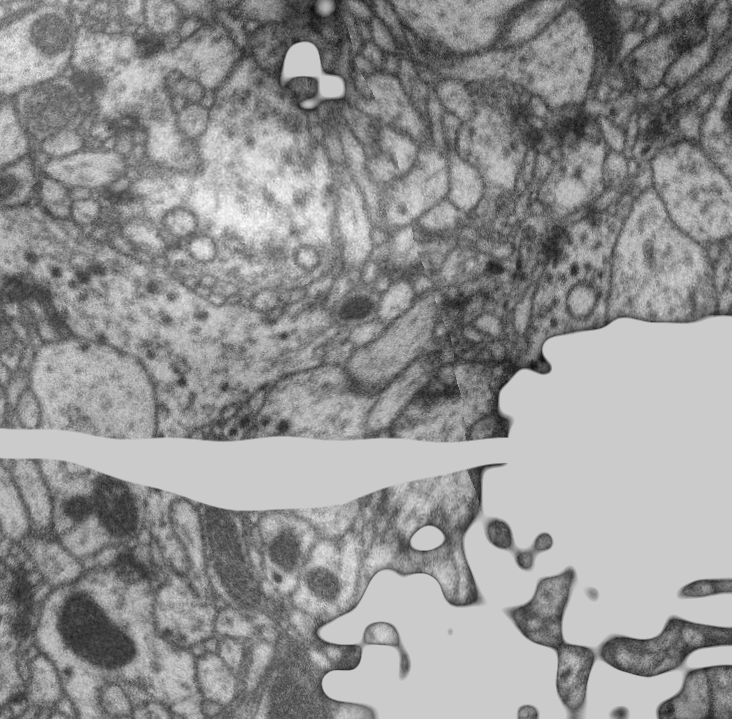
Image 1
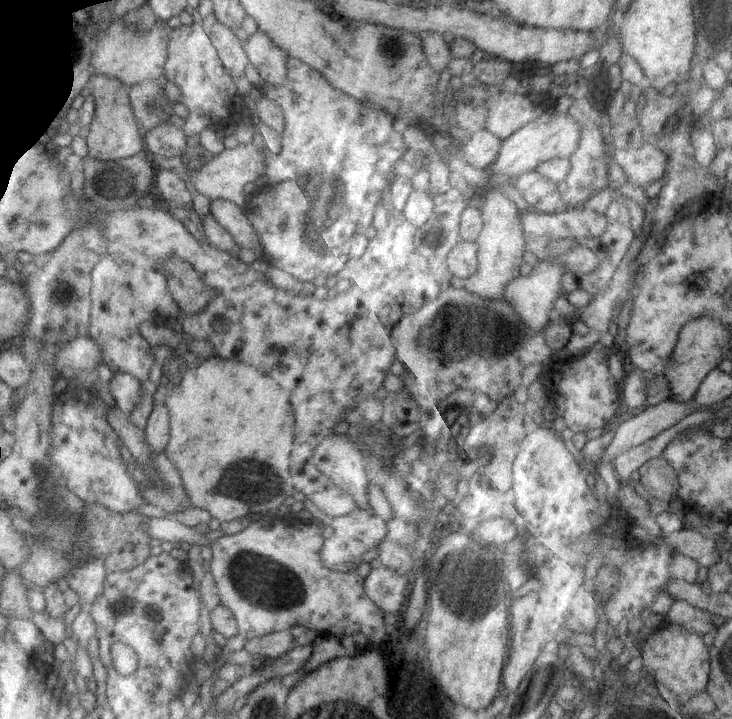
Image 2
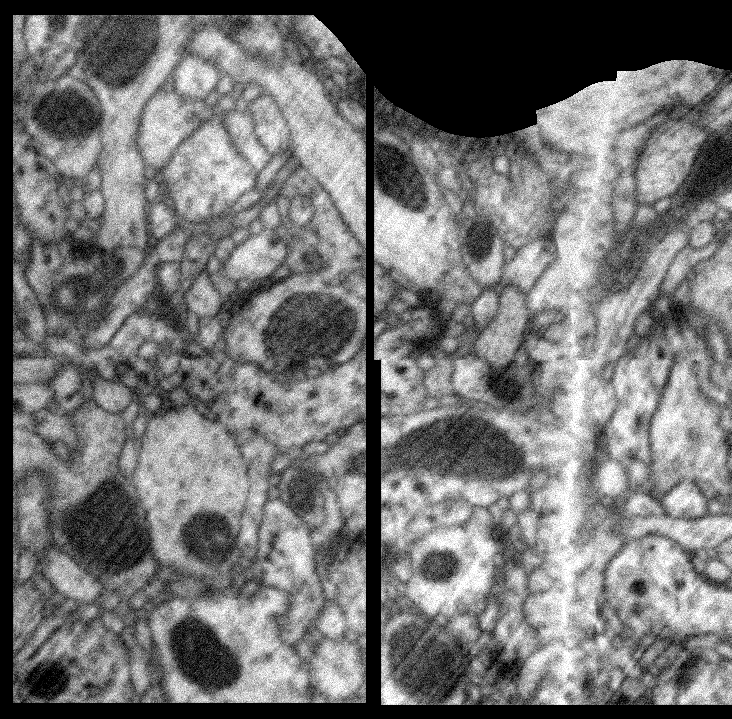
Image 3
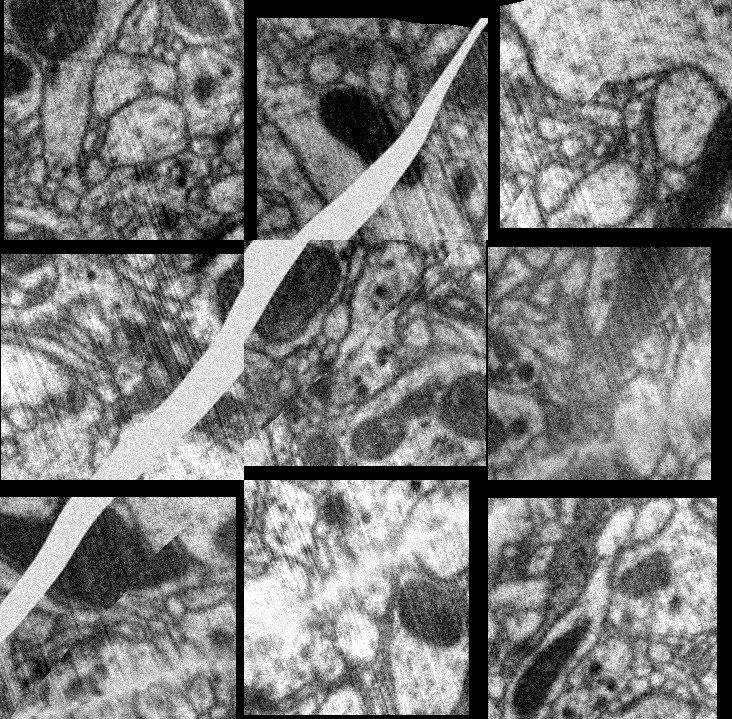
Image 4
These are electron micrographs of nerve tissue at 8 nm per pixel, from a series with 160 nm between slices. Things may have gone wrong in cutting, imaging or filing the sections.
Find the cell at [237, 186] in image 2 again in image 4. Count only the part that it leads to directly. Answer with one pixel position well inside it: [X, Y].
[231, 193]

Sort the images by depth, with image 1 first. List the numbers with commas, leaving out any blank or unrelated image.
1, 2, 3, 4

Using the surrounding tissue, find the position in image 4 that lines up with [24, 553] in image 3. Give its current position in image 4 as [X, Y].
[0, 572]

